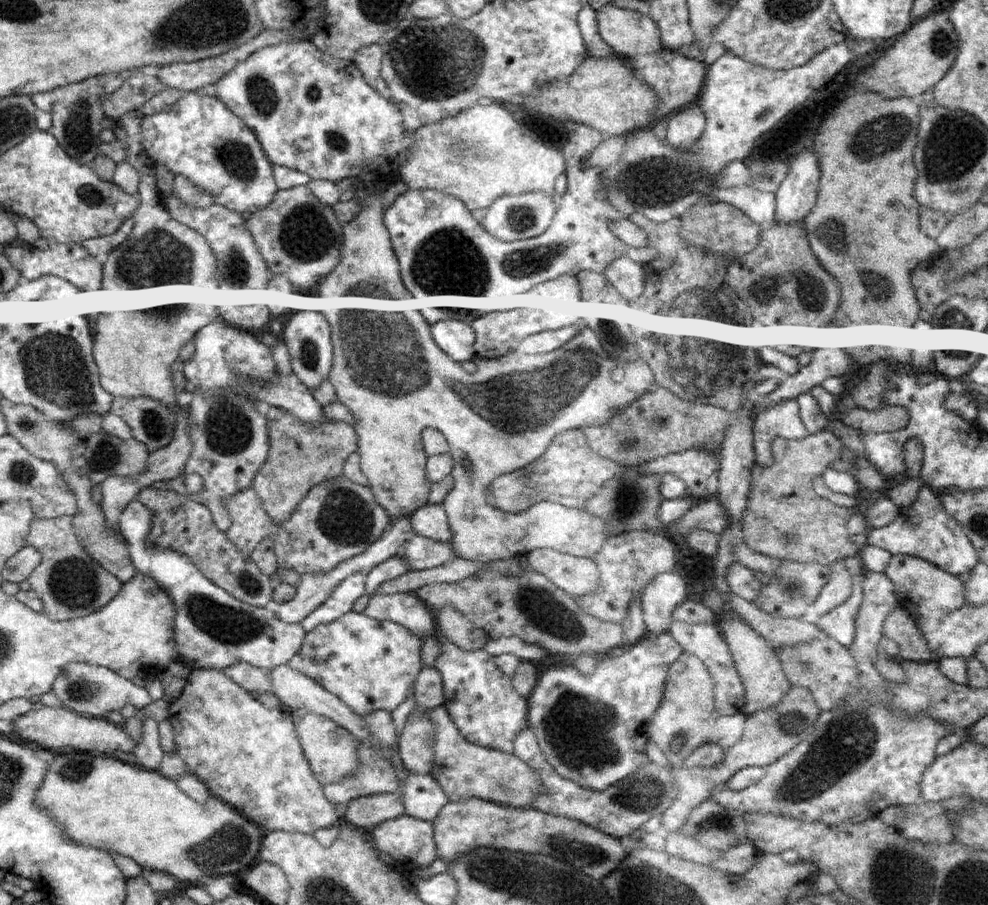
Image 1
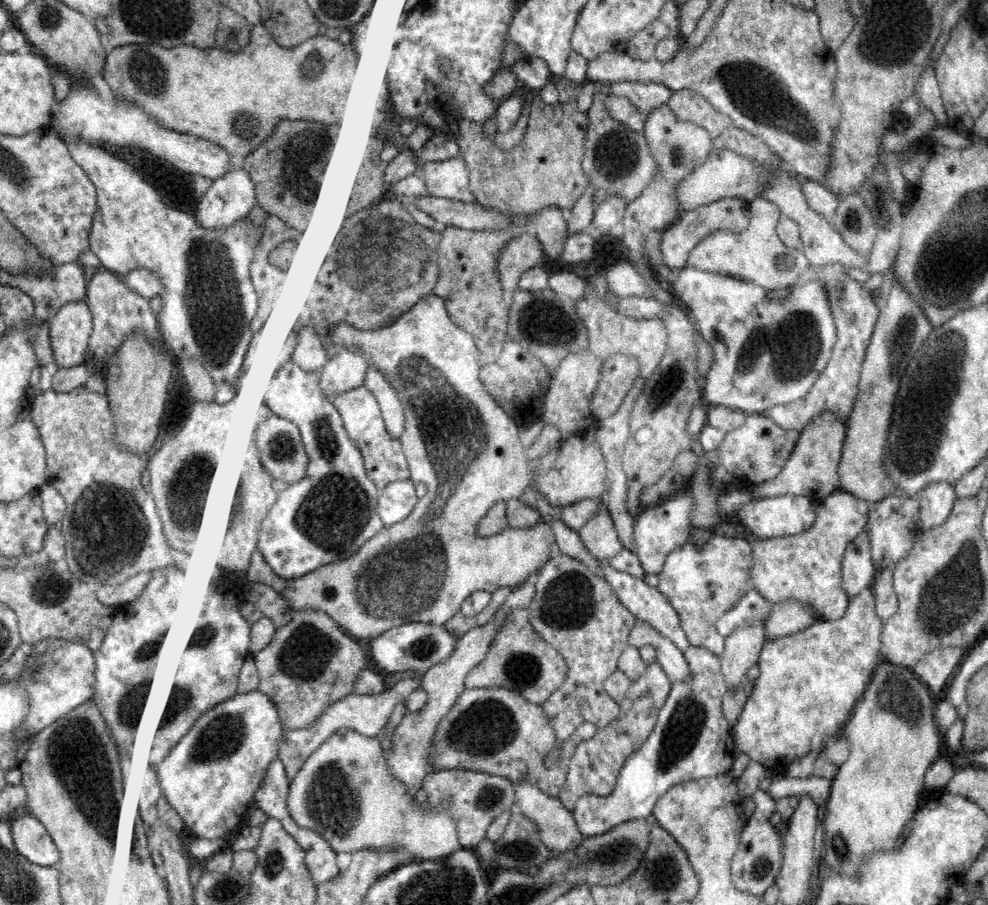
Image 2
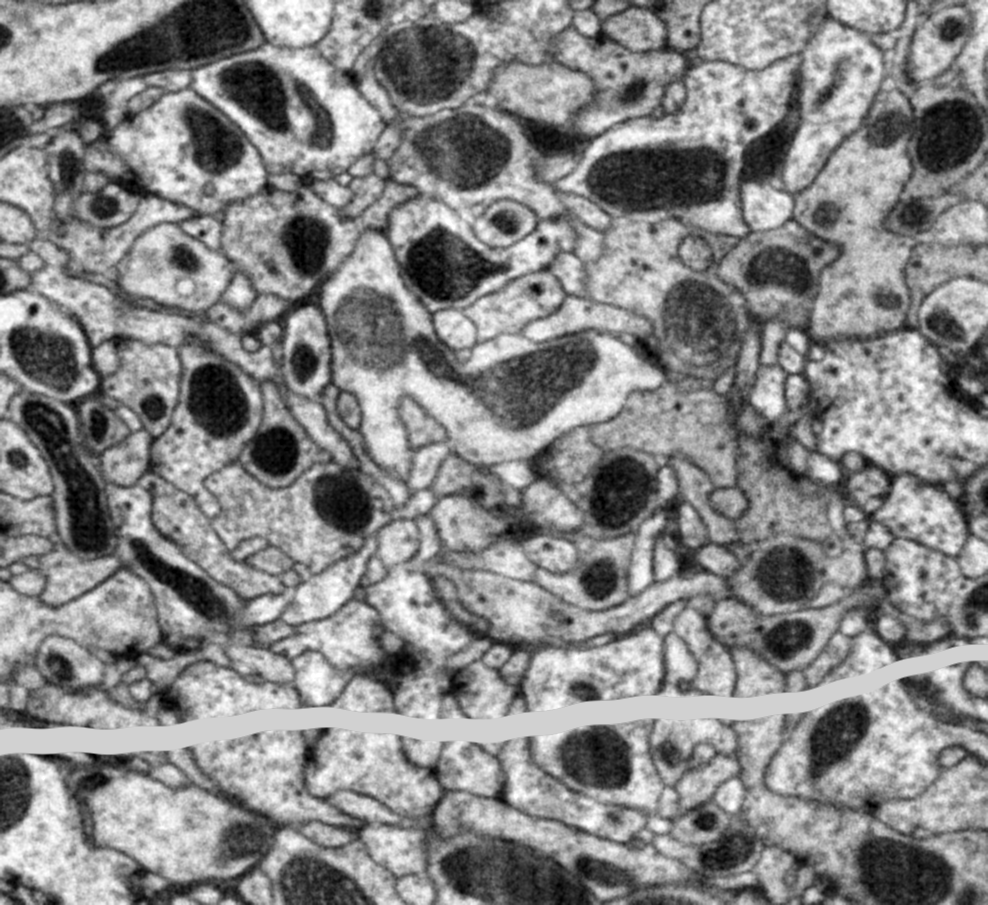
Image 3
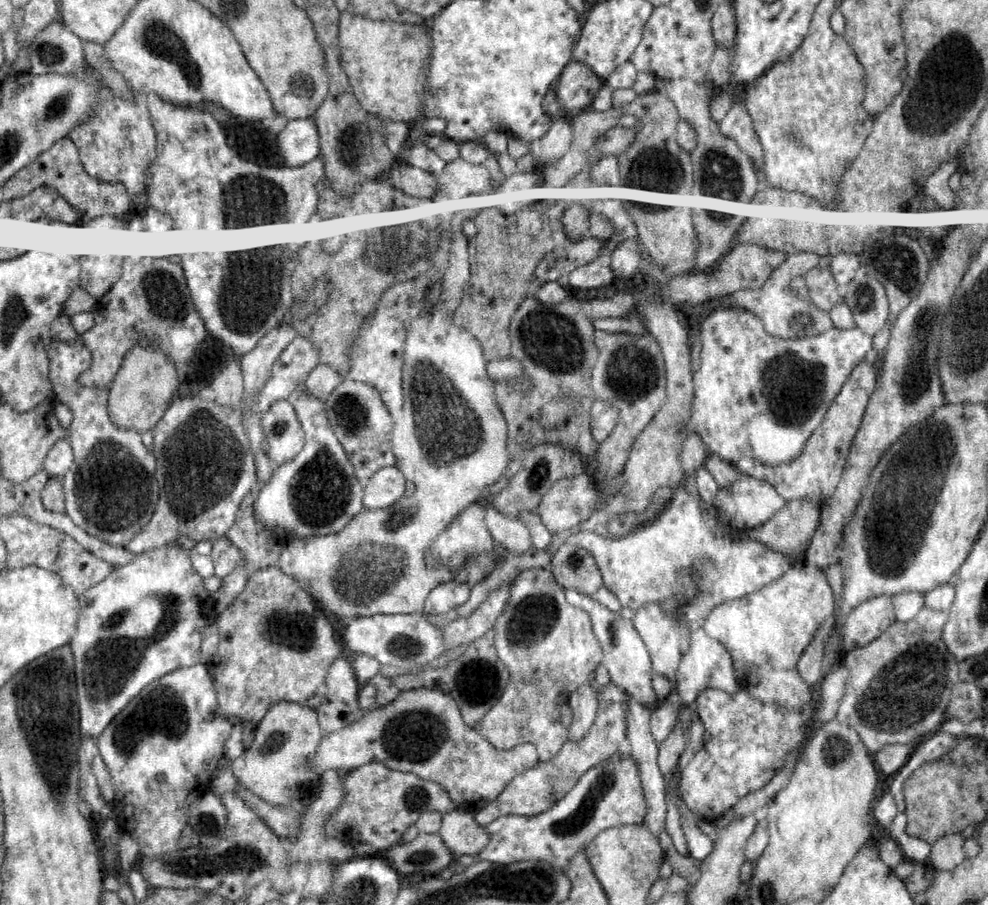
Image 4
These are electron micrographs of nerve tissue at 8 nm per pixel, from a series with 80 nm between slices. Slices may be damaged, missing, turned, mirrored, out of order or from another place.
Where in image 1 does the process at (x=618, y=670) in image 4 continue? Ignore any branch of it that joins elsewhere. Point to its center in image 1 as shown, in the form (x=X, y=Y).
(x=341, y=602)

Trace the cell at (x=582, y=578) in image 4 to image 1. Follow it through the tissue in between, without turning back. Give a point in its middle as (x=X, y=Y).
(x=421, y=554)

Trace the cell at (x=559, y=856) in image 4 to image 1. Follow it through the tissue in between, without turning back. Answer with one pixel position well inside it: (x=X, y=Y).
(x=214, y=630)

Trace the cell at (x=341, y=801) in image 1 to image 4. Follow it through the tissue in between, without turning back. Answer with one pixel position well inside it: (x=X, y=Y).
(x=766, y=633)

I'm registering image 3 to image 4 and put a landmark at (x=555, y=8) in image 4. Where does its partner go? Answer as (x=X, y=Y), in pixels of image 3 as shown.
(x=939, y=455)

